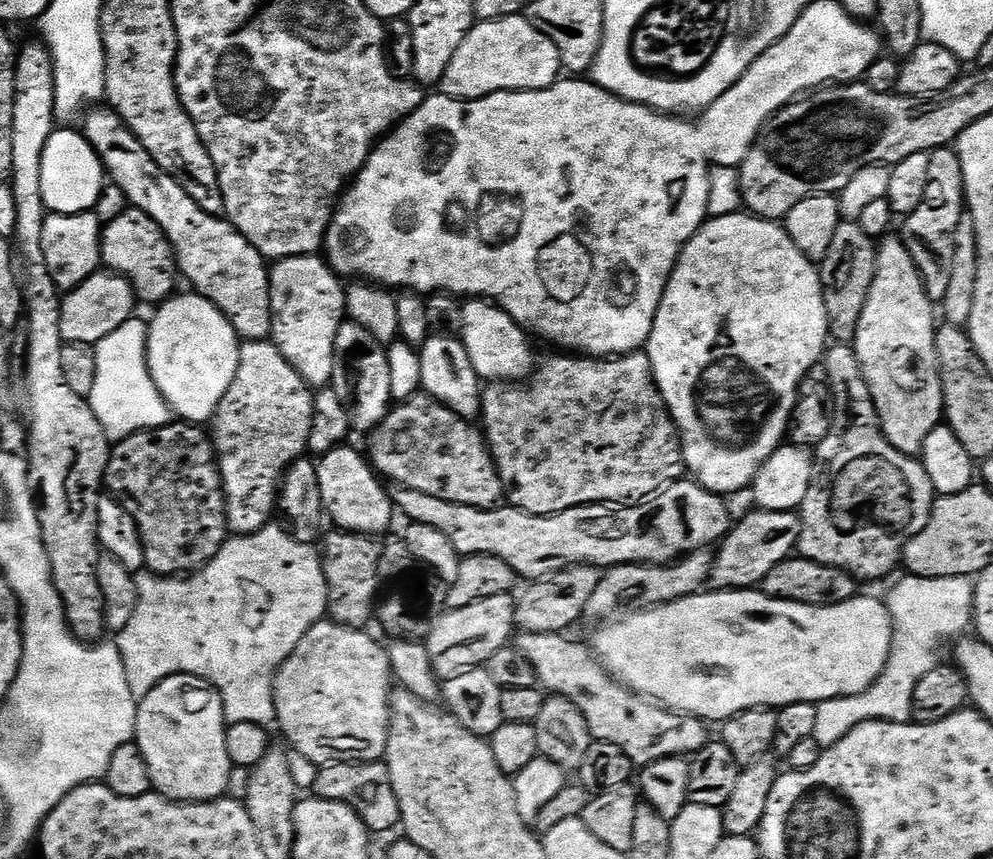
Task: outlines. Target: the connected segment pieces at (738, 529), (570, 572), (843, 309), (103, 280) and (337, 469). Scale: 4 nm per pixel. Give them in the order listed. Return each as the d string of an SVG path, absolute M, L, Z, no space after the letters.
M752 510L749 516L735 521L734 527L719 541L712 557L707 583L716 590L752 590L778 566L797 551L800 542L800 518L795 511Z
M572 564L566 570L546 574L537 580L529 580L515 593L514 622L520 632L530 634L564 634L585 619L584 611L598 586L601 569L594 564Z
M841 222L834 234L834 242L830 242L830 250L819 265L822 294L826 302L826 318L828 319L828 335L836 342L852 342L856 339L858 322L862 318L862 306L866 306L866 298L870 294L870 286L876 277L877 241L862 230L858 222Z
M98 270L86 282L82 282L77 288L71 289L62 299L62 339L70 343L86 343L95 346L106 334L114 334L118 326L125 324L127 320L133 319L132 312L138 308L136 292L132 289L132 284L125 276L118 275L117 272Z
M349 446L336 447L319 457L318 486L322 486L322 502L329 521L332 520L337 529L346 532L357 532L363 536L379 537L392 524L394 505L389 489L383 488L381 477L374 471L360 452Z

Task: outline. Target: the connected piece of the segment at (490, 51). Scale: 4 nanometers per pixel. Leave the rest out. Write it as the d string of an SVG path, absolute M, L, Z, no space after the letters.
M527 15L507 16L501 20L482 20L472 25L470 34L462 38L462 46L458 46L450 66L446 66L446 74L440 79L439 91L455 100L477 100L486 98L495 92L533 92L548 88L561 79L562 65L558 46L542 34L528 21Z

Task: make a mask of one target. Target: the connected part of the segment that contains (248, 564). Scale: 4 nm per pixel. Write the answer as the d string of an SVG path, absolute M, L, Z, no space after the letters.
M269 522L265 528L252 532L248 536L233 535L224 543L222 550L218 550L218 554L214 554L212 561L203 564L197 572L182 576L158 576L155 572L147 570L135 573L136 605L134 606L134 615L130 618L130 622L126 622L124 629L118 633L118 647L122 654L122 662L126 666L126 682L130 682L130 694L134 694L137 702L143 700L146 694L150 694L150 690L154 690L154 686L158 686L158 682L162 682L167 676L191 674L200 676L219 690L224 703L224 719L228 724L254 722L268 726L275 721L274 678L278 674L282 662L286 662L286 658L290 658L290 654L294 654L294 646L298 646L298 642L302 642L306 630L310 630L310 626L314 626L319 620L325 619L328 610L328 591L326 590L324 562L321 553L313 545L298 542L293 538L291 532L285 530L279 523L277 524Z

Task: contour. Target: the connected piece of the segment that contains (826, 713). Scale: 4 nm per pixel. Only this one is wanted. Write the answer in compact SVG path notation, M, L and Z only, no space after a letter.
M901 575L902 578L886 595L888 613L892 619L892 649L882 674L862 694L839 696L816 705L818 718L814 721L812 737L821 749L834 746L854 726L871 720L889 720L907 724L913 719L914 686L934 666L942 663L940 651L969 631L972 619L974 584L967 576L954 578L922 578Z

